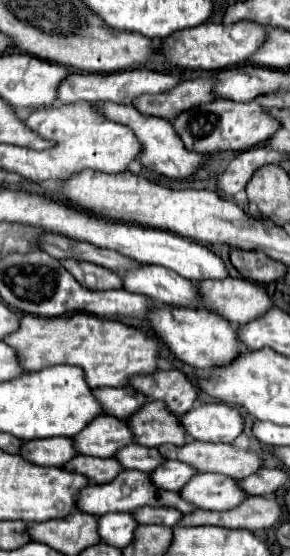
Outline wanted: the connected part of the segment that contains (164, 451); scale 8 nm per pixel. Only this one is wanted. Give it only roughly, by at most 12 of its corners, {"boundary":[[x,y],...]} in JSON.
{"boundary":[[190,442],[158,446],[166,460],[242,480],[262,468],[250,450]]}

